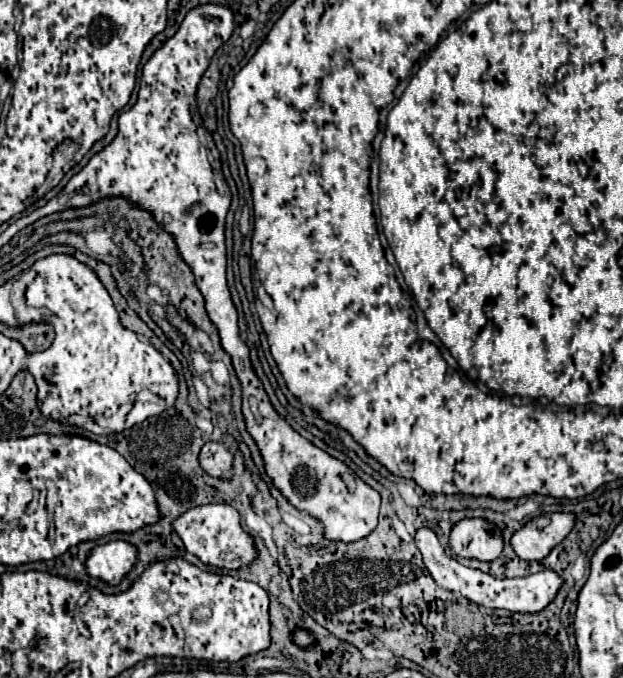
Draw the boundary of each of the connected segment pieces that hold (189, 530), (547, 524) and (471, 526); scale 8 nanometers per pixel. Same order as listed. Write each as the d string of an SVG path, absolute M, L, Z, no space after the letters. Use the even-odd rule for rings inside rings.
M224 503L218 505L200 505L184 515L180 515L174 521L174 529L184 541L184 547L188 553L196 555L202 563L218 569L228 569L228 571L238 571L250 563L256 561L258 549L250 533L246 533L240 525L240 513Z
M544 513L516 531L512 545L520 559L542 561L574 527L574 513Z
M482 517L460 519L450 531L450 549L466 559L494 561L502 545L500 529Z

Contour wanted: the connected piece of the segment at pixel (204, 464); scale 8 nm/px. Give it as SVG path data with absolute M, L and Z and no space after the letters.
M208 441L208 443L204 443L202 449L200 449L200 453L198 453L200 467L210 477L216 477L216 479L222 479L222 477L230 475L230 471L232 471L232 459L234 459L234 455L220 441Z

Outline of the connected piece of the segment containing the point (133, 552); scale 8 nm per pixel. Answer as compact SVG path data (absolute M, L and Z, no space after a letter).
M110 541L90 549L86 557L86 573L92 579L102 579L104 583L116 587L132 571L138 561L138 549L128 541Z

